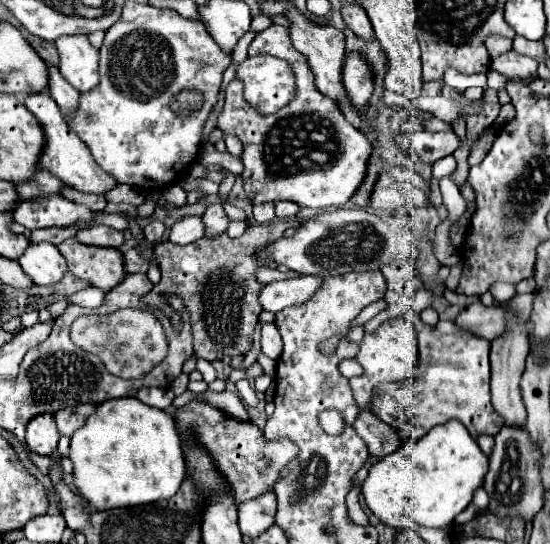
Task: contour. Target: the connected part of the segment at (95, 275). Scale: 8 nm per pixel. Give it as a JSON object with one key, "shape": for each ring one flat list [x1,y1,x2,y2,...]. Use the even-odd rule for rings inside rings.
{"shape":[[68,239,58,245,58,251,68,261,68,271,98,289,114,289,124,277,124,257,110,247,90,247]]}

